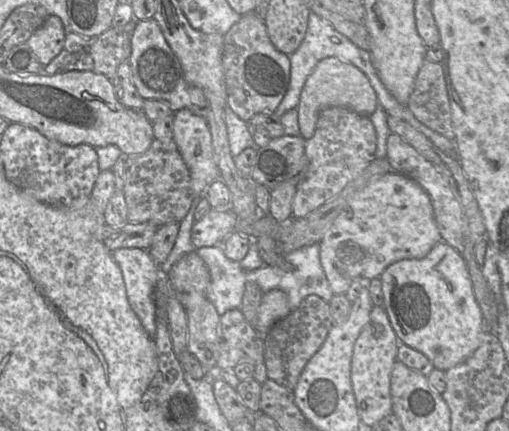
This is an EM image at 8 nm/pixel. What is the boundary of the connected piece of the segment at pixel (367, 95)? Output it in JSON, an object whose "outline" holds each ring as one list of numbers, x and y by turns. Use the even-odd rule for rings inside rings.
{"outline":[[336,57,322,59,307,78,297,106,300,136,310,139,315,132,319,113,328,107,344,107,359,114,371,116,379,103,375,90,367,76,350,63]]}

